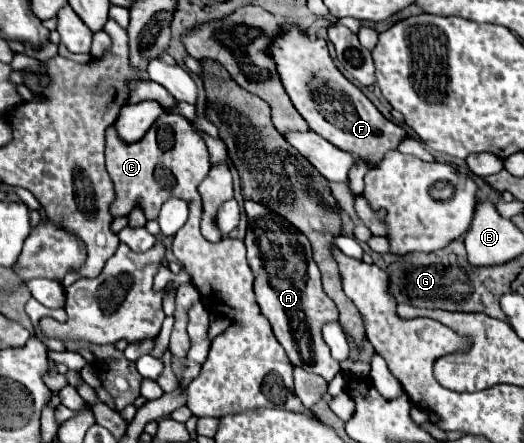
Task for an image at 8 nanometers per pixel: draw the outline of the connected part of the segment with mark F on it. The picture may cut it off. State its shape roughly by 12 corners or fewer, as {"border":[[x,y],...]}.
{"border":[[285,26],[269,54],[297,112],[377,166],[407,138],[335,68]]}

